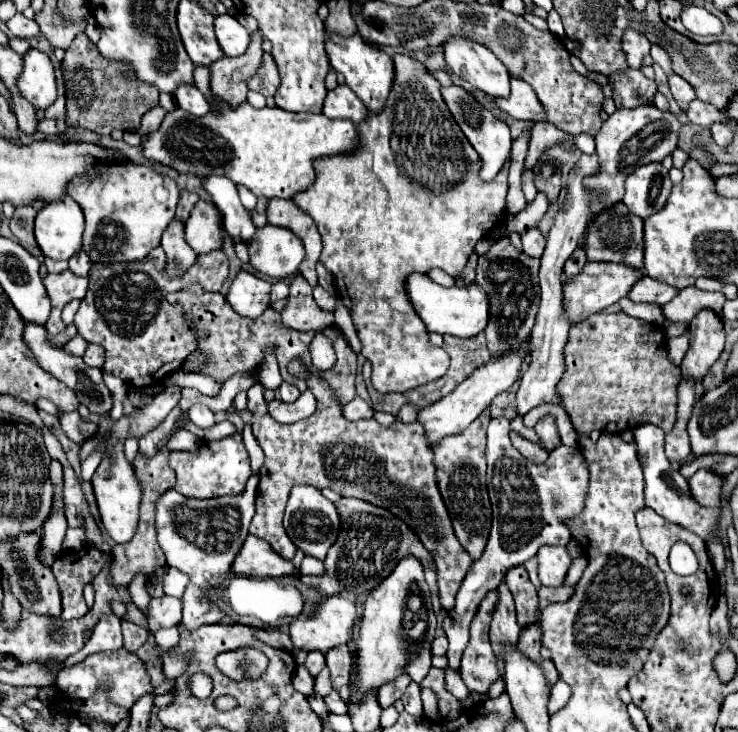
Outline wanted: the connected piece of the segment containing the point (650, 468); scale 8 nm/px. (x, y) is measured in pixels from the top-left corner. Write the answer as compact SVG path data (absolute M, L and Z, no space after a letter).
M642 424L634 430L634 438L638 444L638 458L640 458L644 480L646 480L646 488L644 488L646 506L652 508L656 514L660 514L664 520L678 526L686 526L686 530L692 530L704 542L710 542L718 530L720 508L706 508L694 502L688 480L680 476L676 470L672 470L668 458L664 456L664 432L660 428L652 424Z

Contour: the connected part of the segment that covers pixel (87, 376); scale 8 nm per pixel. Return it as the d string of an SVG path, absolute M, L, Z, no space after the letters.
M26 324L24 328L24 340L28 344L28 348L36 354L36 360L40 362L40 366L44 370L48 370L50 374L54 374L60 382L64 382L68 388L72 388L80 400L82 406L86 406L90 412L96 412L100 416L110 414L112 410L112 394L108 392L104 380L102 380L102 372L100 368L90 368L84 364L82 358L76 358L72 354L68 354L64 348L52 348L46 340L46 328L38 326L38 324Z

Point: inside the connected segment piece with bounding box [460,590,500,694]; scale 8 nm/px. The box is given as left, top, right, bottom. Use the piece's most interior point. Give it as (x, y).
(478, 667)

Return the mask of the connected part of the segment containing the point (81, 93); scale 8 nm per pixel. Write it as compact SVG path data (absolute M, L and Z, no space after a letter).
M86 34L76 36L62 62L62 74L66 80L68 126L86 128L100 136L110 136L112 130L136 132L140 128L142 116L158 106L158 90L150 84L144 86L144 82L138 82L132 74L124 78L124 72L128 72L128 66L100 56L96 44L92 44Z

